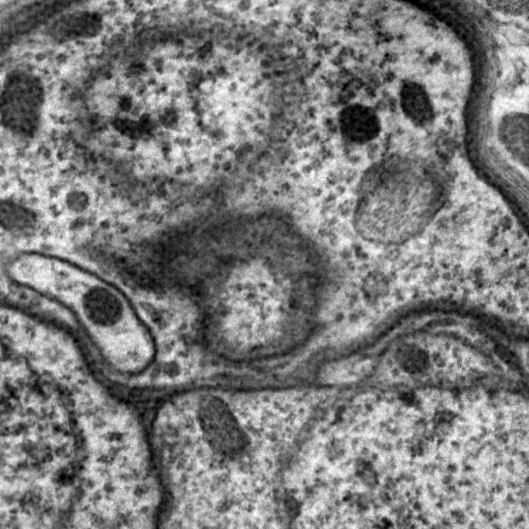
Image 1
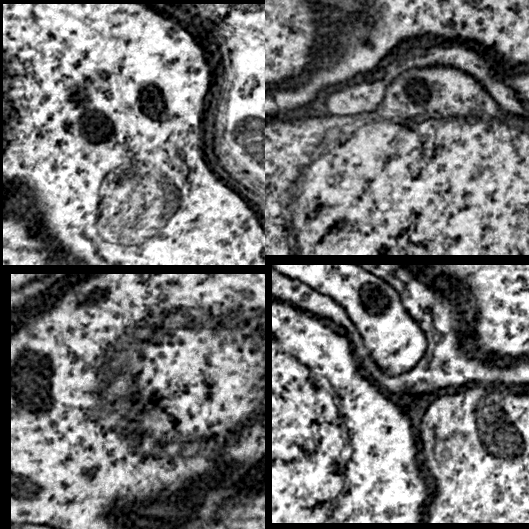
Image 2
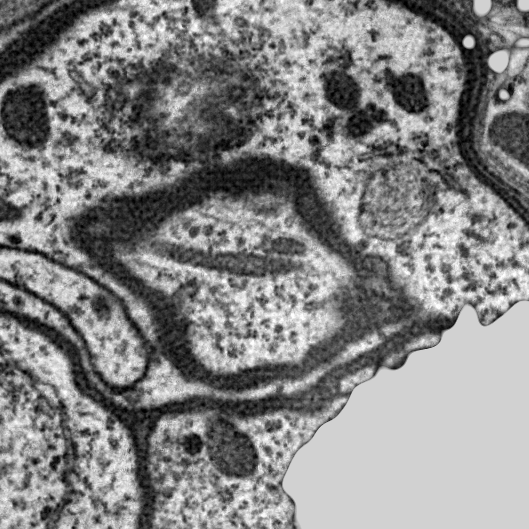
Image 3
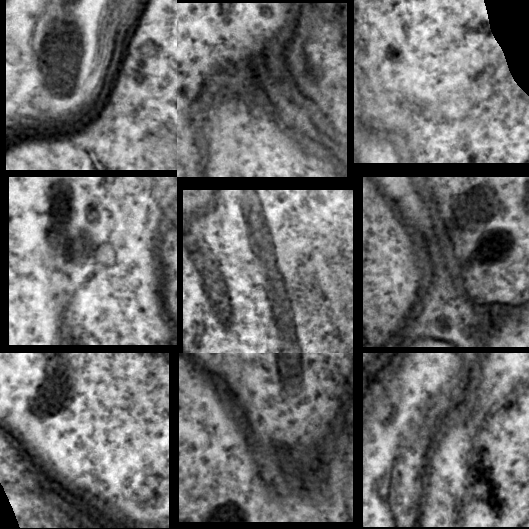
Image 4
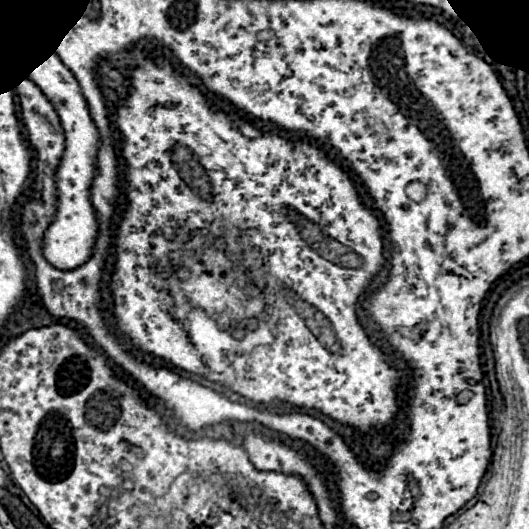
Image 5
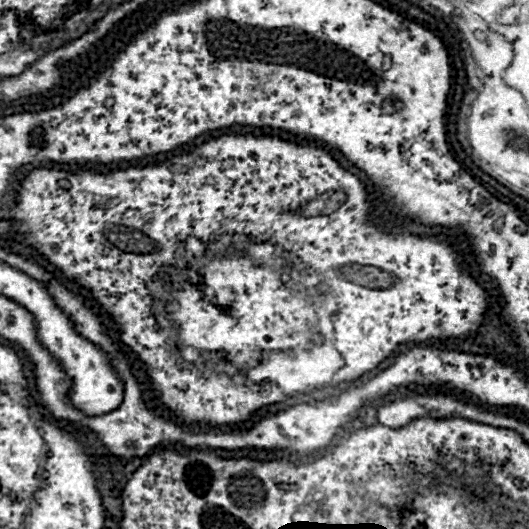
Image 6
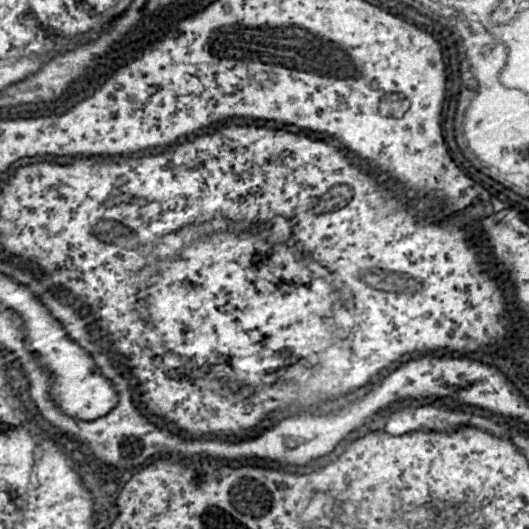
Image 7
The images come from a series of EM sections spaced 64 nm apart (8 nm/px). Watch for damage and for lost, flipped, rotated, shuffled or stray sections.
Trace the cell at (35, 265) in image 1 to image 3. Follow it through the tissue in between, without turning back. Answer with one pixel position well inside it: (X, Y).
(117, 352)

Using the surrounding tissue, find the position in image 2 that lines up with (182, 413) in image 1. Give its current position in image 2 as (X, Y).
(454, 406)

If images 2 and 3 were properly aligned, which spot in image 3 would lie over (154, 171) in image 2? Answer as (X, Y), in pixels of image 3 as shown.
(416, 168)

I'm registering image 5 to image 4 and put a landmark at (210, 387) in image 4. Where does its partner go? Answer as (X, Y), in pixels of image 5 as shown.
(257, 123)

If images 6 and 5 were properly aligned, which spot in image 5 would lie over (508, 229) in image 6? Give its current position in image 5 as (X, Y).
(468, 402)

